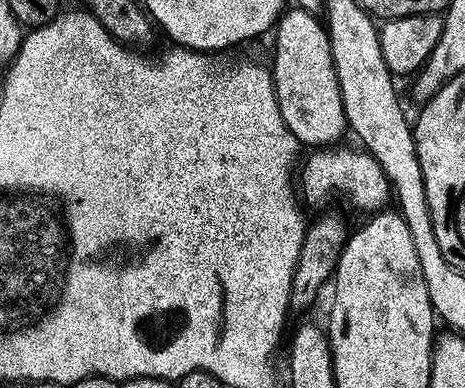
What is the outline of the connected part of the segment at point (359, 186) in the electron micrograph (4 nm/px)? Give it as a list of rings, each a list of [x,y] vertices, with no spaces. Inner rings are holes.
[[[324,146],[315,149],[304,162],[298,172],[298,192],[301,201],[310,206],[326,203],[339,193],[348,196],[351,202],[362,210],[374,212],[379,209],[380,202],[391,197],[391,185],[377,160],[361,149],[342,148],[343,146]]]

